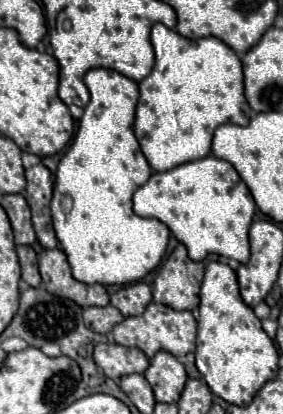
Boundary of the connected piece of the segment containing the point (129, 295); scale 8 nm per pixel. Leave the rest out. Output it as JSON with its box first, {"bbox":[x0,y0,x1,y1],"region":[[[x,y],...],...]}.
{"bbox":[110,283,152,315],"region":[[[132,283],[110,297],[110,303],[124,315],[142,315],[152,301],[152,289],[146,283]]]}

